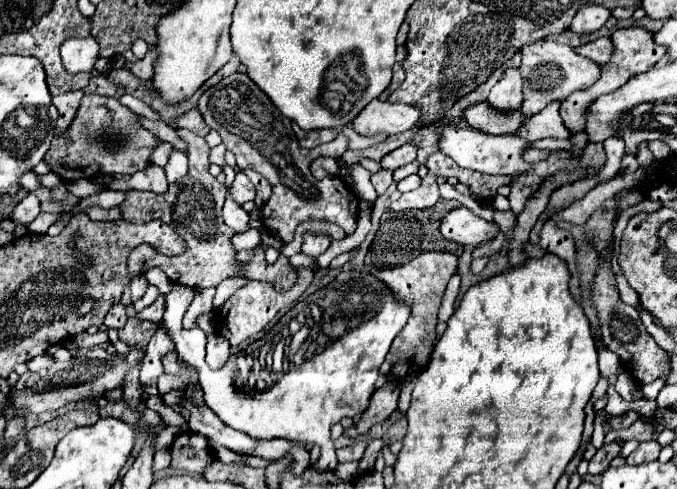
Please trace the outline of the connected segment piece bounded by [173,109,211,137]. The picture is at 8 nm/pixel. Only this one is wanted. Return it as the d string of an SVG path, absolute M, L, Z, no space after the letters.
M193 109L193 111L189 111L187 115L179 117L173 127L187 127L189 131L193 131L193 133L197 133L197 135L201 135L201 137L205 137L205 135L211 131L211 127L203 121L203 117L201 117L201 113L199 113L197 109Z

